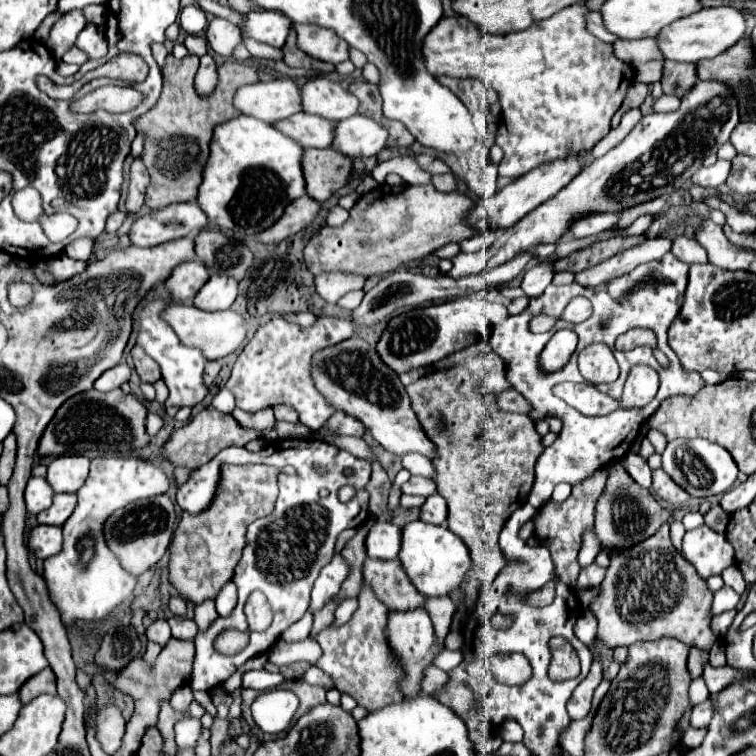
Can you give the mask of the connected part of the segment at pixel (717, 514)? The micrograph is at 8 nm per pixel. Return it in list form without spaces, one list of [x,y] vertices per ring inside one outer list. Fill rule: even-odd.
[[[713,505],[707,513],[705,513],[705,523],[719,533],[725,533],[725,527],[729,523],[729,513],[725,513],[719,505]]]

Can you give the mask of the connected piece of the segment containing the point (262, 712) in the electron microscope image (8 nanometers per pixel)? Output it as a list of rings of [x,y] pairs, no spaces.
[[[271,689],[261,693],[253,705],[253,721],[263,733],[277,735],[285,731],[299,707],[299,697],[289,689]]]

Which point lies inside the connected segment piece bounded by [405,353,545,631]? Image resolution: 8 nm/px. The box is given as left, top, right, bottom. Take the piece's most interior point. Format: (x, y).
(488, 456)

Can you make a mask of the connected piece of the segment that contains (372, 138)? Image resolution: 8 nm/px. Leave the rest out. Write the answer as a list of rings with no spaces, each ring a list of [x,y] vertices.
[[[351,115],[335,125],[335,141],[333,149],[355,159],[355,157],[373,157],[377,155],[387,141],[387,131],[383,125],[373,121],[371,117]]]

